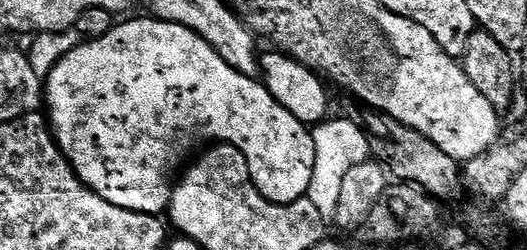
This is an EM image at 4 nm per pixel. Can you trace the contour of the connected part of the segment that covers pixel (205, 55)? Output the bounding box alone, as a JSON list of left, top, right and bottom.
[47,17,317,216]

